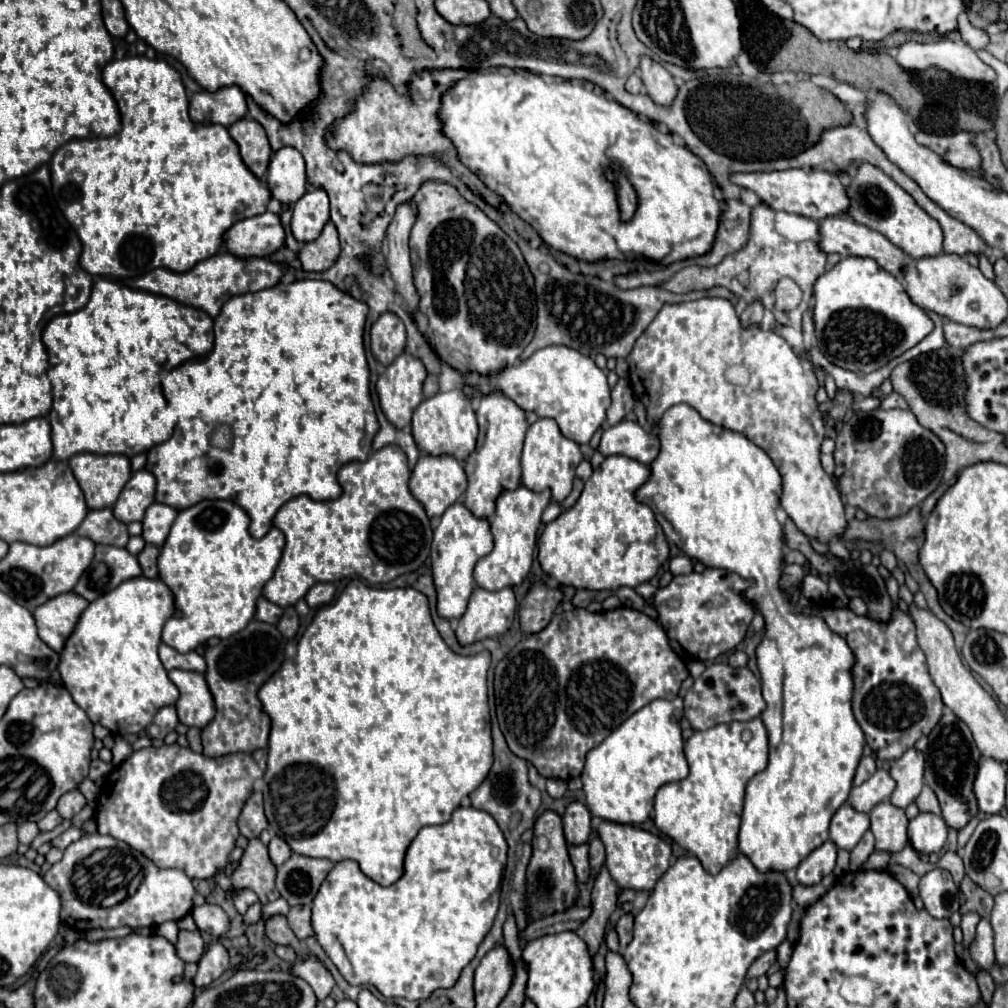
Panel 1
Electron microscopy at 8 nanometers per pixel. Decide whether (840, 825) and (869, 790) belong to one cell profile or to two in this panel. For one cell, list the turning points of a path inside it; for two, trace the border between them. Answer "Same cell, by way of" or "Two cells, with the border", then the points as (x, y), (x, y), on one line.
Two cells, with the border (848, 802), (851, 803), (851, 806), (856, 811), (859, 811), (860, 813), (869, 814)

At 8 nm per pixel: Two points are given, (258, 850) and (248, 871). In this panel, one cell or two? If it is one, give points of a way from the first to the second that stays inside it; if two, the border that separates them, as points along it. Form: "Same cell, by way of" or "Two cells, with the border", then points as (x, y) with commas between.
Same cell, by way of (255, 875)

